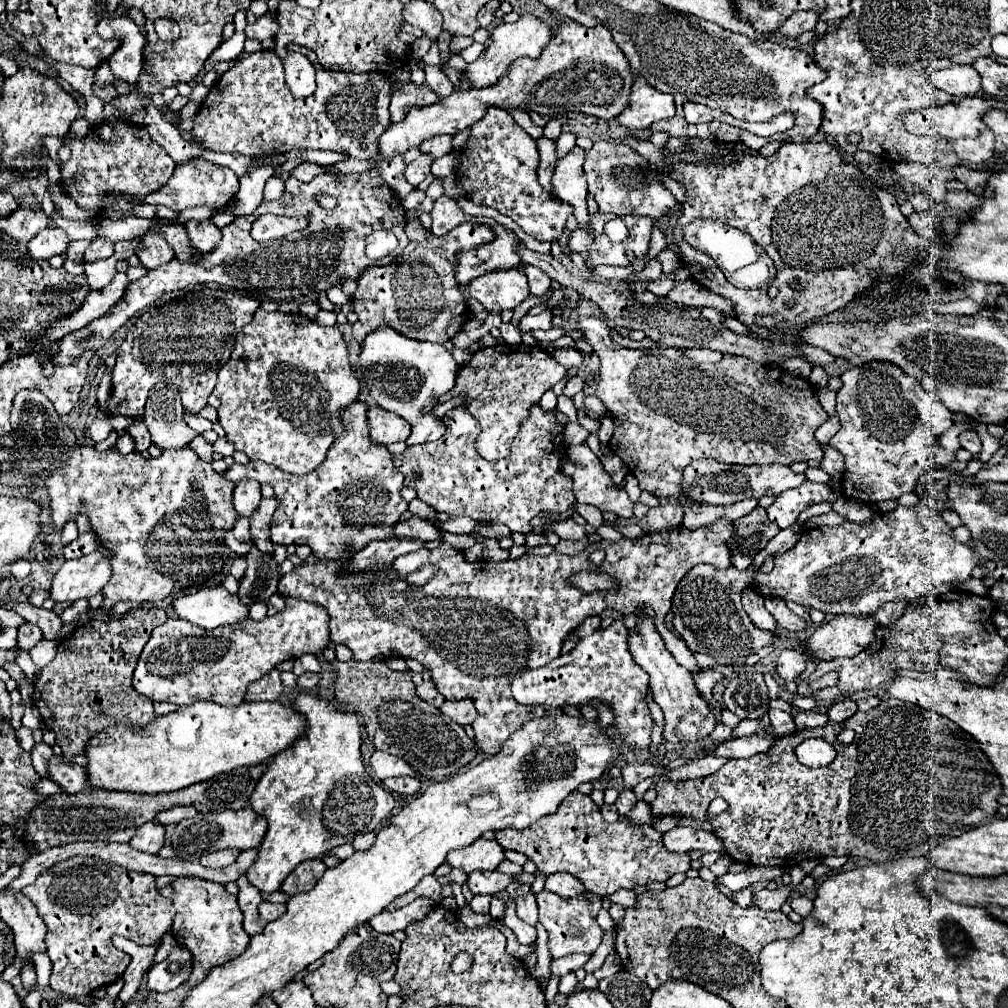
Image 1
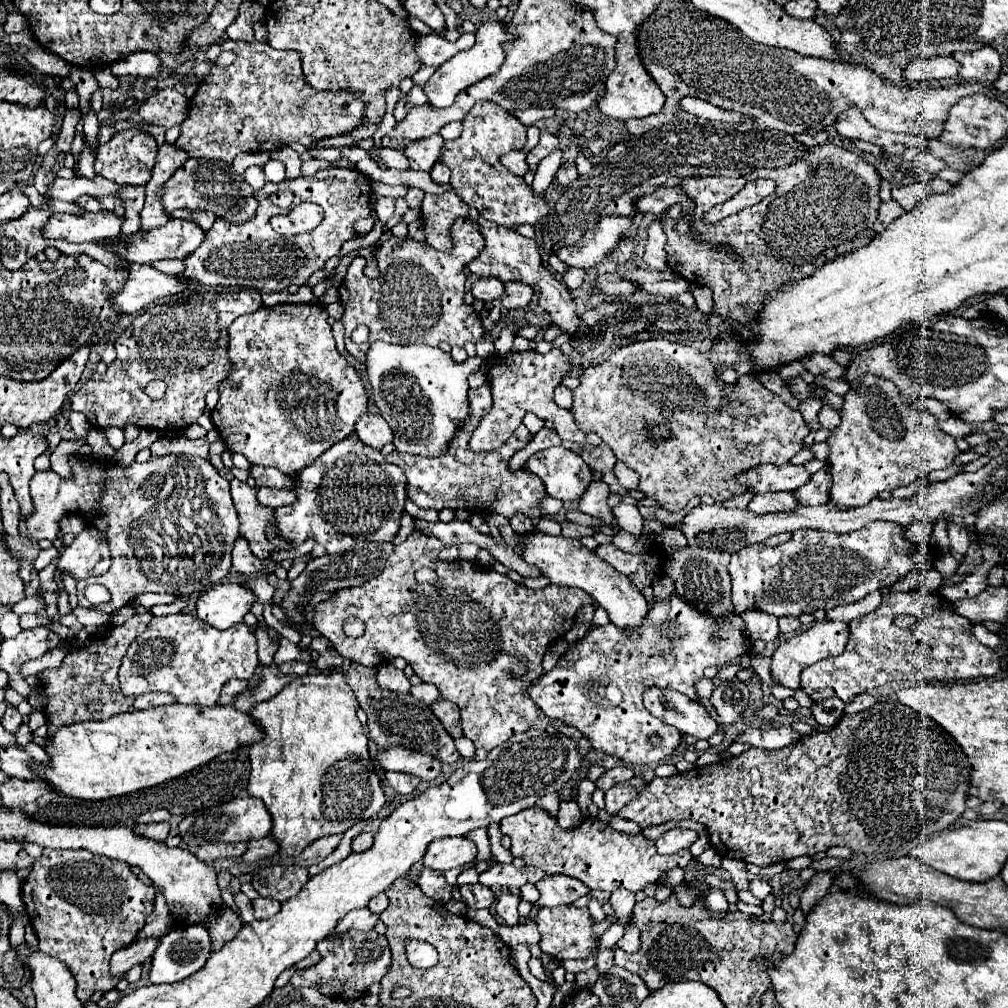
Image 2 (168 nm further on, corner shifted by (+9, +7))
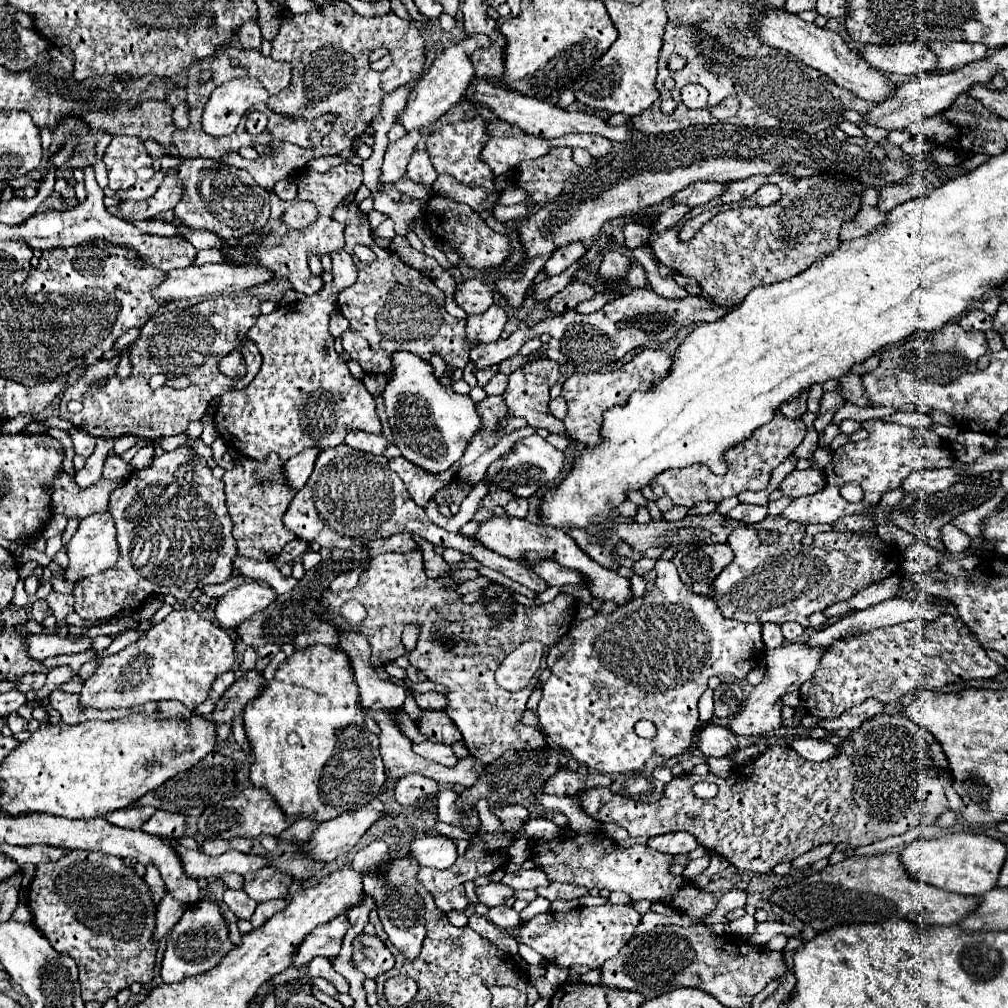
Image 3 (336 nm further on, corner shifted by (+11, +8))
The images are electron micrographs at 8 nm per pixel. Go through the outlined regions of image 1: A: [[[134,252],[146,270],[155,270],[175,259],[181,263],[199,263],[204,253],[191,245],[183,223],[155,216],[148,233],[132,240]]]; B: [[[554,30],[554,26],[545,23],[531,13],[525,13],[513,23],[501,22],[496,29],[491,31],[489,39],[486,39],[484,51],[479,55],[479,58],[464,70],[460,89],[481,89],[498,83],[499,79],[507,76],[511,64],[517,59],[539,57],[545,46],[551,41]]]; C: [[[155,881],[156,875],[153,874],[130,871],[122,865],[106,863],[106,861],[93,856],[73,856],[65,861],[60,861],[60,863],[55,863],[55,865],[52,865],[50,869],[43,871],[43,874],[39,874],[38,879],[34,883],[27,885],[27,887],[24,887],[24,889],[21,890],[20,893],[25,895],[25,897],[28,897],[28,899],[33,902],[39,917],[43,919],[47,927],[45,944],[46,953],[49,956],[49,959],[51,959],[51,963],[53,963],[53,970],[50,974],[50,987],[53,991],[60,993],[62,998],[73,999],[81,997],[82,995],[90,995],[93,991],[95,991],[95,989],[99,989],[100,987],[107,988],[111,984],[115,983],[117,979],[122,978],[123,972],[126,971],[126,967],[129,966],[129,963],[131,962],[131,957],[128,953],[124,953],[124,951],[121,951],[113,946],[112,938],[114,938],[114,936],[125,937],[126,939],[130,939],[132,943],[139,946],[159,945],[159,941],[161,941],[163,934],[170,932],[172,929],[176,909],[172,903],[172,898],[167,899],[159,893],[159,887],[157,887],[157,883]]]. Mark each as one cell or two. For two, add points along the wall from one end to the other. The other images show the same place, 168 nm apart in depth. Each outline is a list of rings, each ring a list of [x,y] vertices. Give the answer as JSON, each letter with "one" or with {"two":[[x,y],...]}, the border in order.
{"A":{"two":[[148,232],[157,233],[173,251],[174,258]]},"B":"one","C":"one"}

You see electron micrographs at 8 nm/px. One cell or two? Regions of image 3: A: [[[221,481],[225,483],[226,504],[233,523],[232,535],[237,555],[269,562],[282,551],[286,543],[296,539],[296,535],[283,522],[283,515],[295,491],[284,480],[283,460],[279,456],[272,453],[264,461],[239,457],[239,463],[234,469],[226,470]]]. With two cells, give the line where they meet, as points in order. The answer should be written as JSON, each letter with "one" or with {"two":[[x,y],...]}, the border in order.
{"A":"one"}

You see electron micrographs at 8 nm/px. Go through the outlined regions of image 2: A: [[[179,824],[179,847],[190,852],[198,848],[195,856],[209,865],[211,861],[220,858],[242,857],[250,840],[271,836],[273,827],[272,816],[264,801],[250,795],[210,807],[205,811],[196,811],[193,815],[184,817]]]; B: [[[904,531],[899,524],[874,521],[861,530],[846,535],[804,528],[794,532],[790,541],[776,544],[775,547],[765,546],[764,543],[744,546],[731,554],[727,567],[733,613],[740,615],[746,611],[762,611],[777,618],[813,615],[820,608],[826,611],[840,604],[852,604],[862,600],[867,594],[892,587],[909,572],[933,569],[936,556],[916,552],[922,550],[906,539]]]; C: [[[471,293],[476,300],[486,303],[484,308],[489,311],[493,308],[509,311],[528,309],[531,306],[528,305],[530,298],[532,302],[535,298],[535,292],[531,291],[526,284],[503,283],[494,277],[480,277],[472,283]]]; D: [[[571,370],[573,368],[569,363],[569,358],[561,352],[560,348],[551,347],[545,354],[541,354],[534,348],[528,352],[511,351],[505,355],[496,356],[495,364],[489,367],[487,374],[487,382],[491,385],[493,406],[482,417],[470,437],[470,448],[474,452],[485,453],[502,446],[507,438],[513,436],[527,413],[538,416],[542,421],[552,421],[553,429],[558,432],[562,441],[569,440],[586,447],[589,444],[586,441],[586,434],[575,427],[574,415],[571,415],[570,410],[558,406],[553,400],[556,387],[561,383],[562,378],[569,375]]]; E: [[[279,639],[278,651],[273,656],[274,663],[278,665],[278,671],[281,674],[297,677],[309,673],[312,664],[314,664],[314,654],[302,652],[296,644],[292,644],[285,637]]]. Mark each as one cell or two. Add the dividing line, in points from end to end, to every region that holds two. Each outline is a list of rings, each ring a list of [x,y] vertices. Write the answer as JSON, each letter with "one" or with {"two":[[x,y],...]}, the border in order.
{"A":{"two":[[247,843],[245,841],[212,841],[203,842],[198,848]]},"B":"one","C":{"two":[[504,283],[501,295],[486,303]]},"D":"one","E":{"two":[[278,665],[283,661],[303,661],[310,666]]}}

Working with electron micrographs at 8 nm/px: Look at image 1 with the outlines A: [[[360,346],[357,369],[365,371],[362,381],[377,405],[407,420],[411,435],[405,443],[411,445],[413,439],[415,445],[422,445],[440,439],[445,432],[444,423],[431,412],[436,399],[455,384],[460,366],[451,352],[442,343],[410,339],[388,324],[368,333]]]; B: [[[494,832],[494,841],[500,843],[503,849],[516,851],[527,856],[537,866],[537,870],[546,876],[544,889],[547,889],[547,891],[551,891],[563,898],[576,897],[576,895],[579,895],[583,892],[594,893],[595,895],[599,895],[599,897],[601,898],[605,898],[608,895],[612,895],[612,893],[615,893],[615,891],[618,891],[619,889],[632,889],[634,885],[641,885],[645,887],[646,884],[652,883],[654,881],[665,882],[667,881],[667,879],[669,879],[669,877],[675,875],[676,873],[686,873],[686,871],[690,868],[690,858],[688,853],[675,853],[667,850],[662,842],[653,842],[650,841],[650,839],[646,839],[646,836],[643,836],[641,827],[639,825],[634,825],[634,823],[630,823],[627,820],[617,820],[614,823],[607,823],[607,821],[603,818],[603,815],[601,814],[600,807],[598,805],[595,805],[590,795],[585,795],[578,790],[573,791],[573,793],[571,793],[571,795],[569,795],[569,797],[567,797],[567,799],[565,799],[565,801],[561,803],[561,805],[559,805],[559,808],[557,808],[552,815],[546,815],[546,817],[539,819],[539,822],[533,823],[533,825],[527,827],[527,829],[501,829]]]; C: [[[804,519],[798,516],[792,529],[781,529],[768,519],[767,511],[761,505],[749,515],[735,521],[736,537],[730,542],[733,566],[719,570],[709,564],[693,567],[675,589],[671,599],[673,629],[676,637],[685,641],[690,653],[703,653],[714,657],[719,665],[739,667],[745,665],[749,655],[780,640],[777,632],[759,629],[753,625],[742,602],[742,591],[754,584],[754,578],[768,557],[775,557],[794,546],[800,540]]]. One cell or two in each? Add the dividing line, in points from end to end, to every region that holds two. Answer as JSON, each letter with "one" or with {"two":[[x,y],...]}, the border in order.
{"A":"one","B":{"two":[[546,876],[557,871],[570,873],[582,883],[586,891]]},"C":{"two":[[782,530],[753,556],[747,568],[740,569],[733,566]]}}

